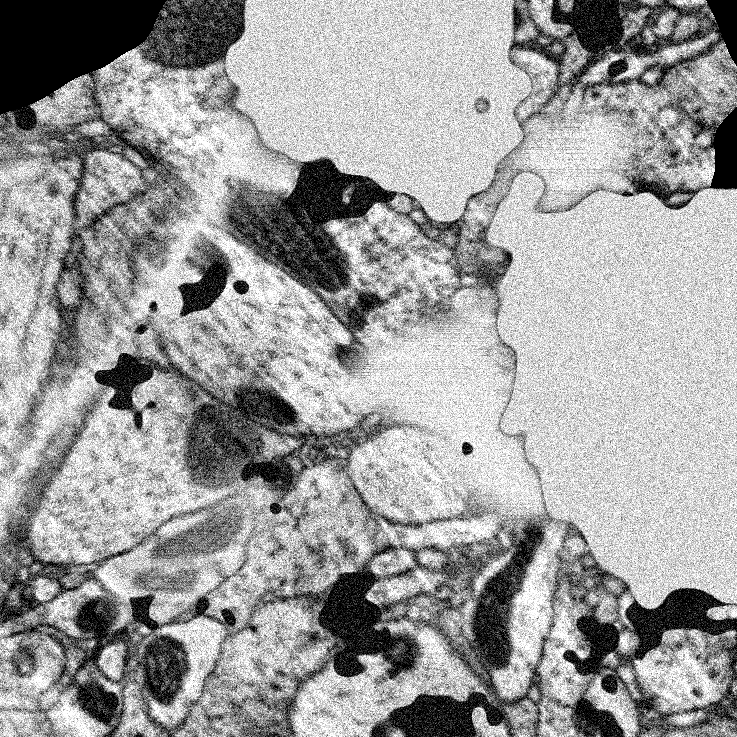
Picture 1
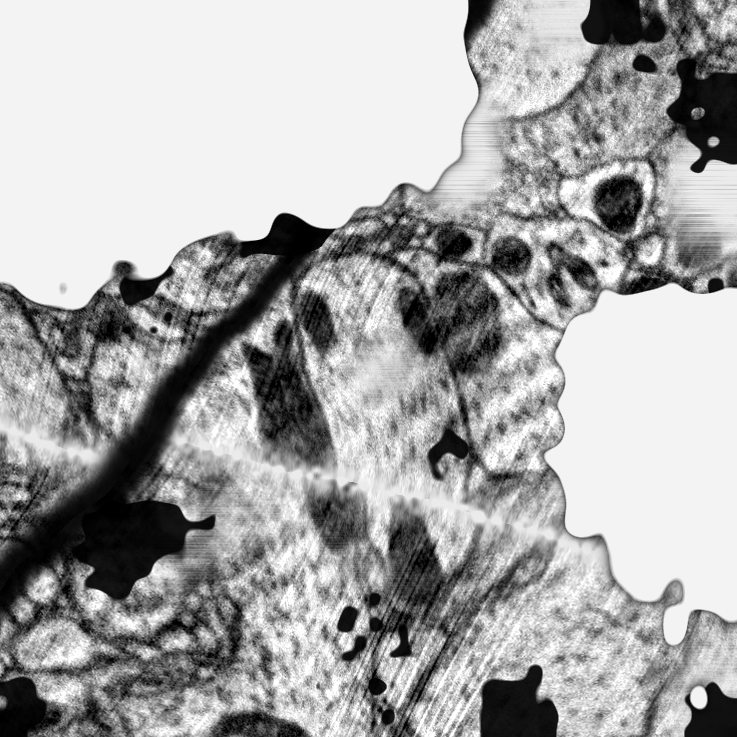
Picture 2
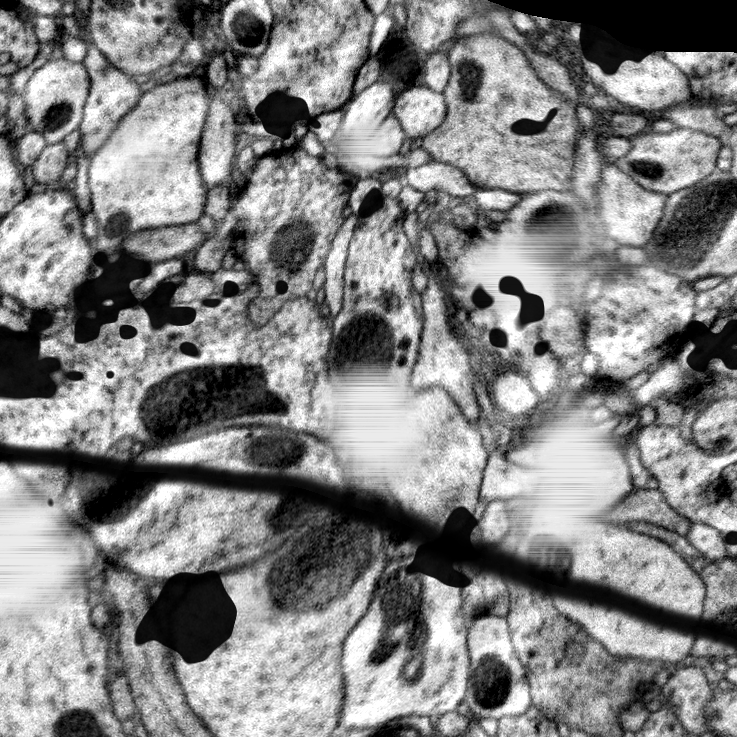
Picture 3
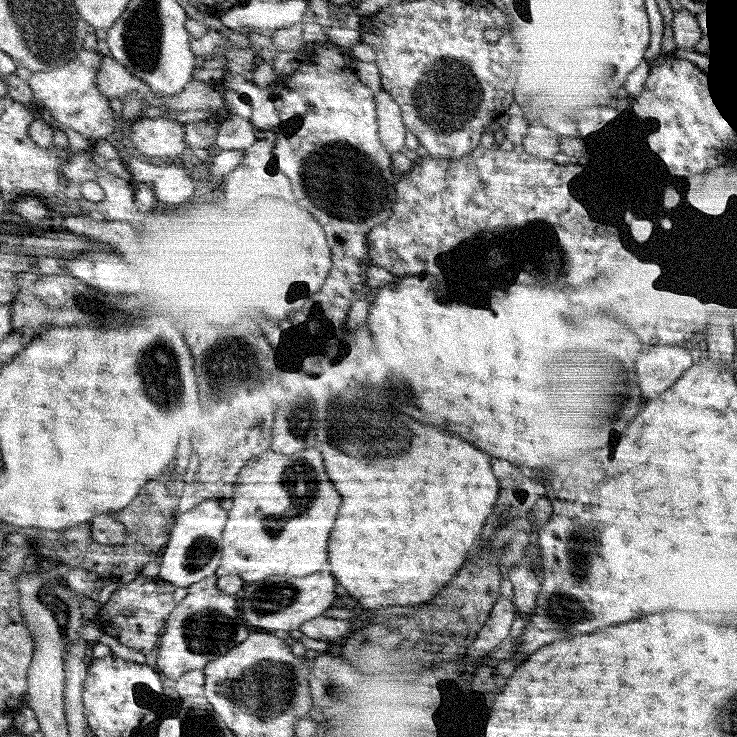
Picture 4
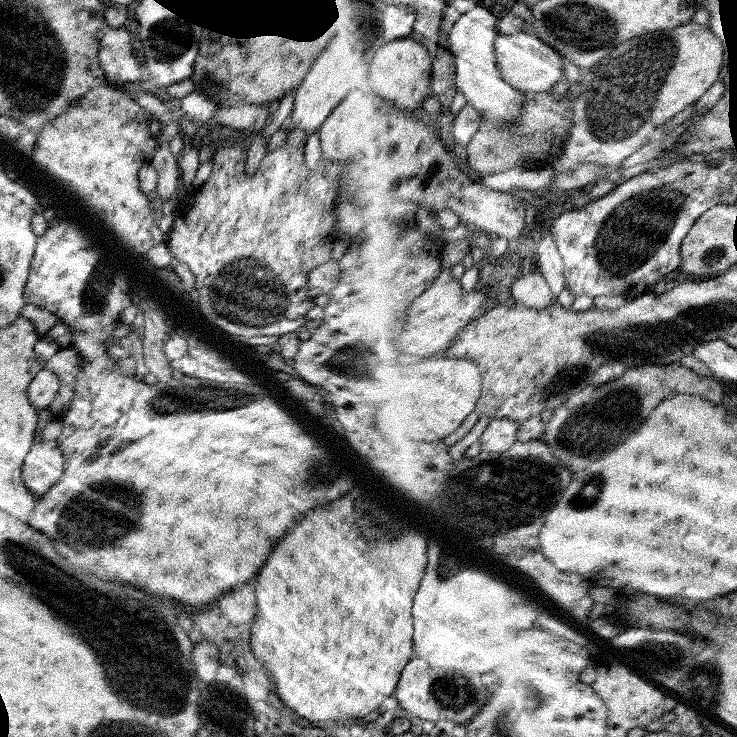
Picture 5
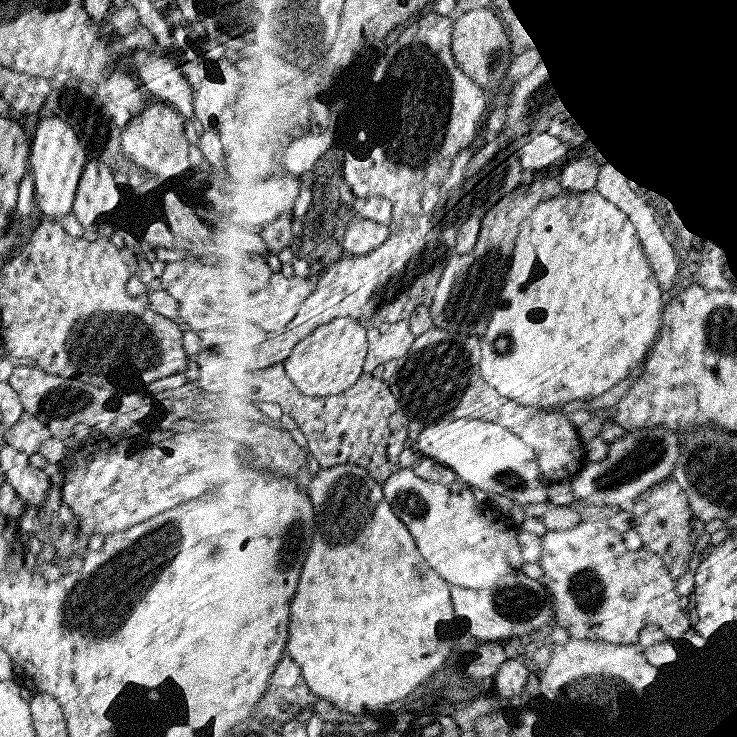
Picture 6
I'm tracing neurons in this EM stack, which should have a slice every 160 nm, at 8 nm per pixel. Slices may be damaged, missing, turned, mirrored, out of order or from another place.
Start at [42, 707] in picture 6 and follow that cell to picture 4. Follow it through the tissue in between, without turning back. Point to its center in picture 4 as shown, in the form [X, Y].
[658, 369]

